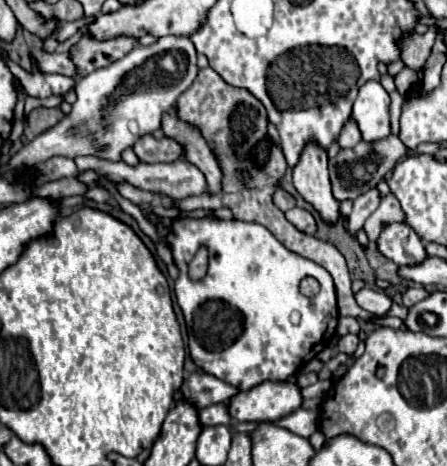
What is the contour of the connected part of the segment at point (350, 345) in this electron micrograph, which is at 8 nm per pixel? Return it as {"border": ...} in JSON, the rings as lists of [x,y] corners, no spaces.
{"border":[[[346,334],[346,336],[342,336],[340,342],[338,342],[338,350],[344,352],[344,354],[348,354],[348,356],[352,356],[352,354],[356,352],[358,342],[360,342],[358,336],[354,336],[354,334]]]}

